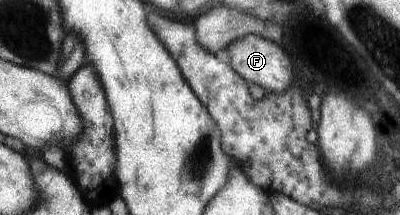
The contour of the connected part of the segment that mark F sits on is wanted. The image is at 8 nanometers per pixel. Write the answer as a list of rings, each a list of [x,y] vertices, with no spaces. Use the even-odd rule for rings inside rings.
[[[245,35],[229,43],[222,55],[231,68],[246,81],[248,85],[255,83],[263,87],[266,92],[279,94],[285,92],[285,87],[291,83],[291,67],[287,61],[287,55],[271,41],[257,35]]]

